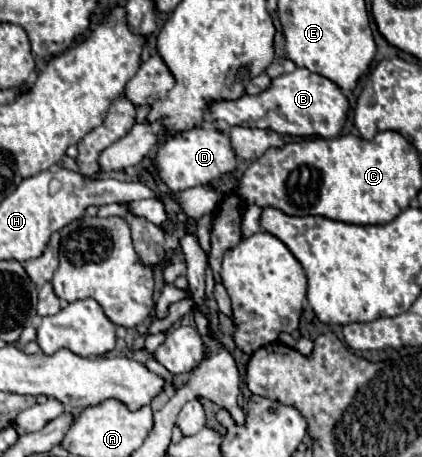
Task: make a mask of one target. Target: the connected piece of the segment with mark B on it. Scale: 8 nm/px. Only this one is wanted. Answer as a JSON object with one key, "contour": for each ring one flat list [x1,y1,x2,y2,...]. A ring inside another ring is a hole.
{"contour":[[296,68,292,74,284,74,272,80,270,88,250,96,244,94,240,100,216,100,212,108,208,108,208,114,216,120,224,120,230,126,248,126,248,128,268,128,278,134,288,136,340,136,342,126,346,122,346,114,350,110,348,98,340,92,340,88,320,76,312,74,306,68]]}

